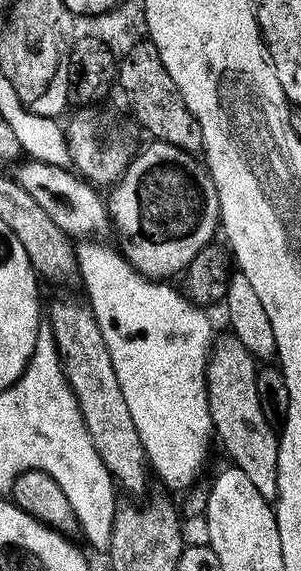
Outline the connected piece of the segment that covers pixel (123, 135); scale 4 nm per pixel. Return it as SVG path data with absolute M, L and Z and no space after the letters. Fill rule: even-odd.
M78 107L69 114L70 122L65 122L66 143L70 148L73 168L86 181L95 186L110 187L126 172L136 148L130 142L130 129L122 121L109 117L102 107ZM74 112L74 114L72 114Z

